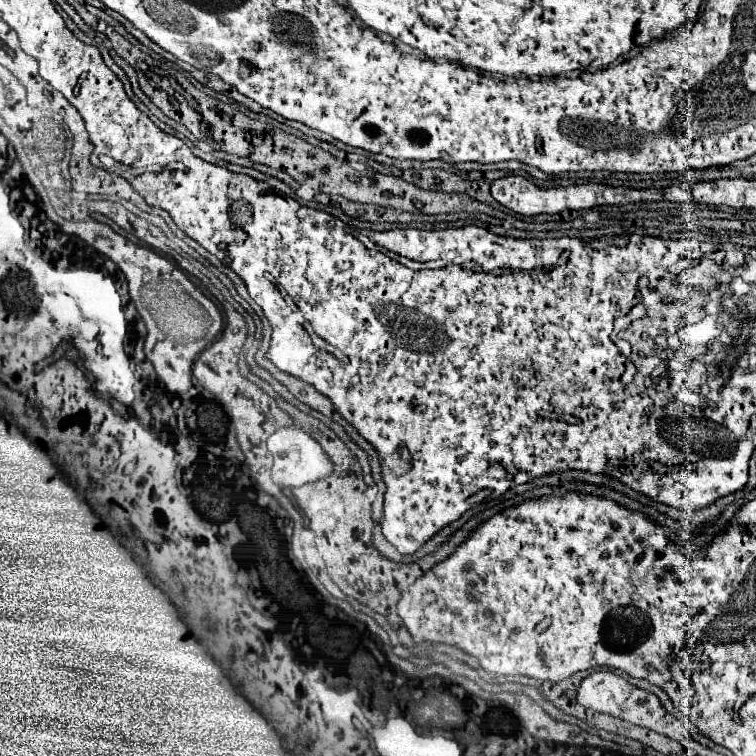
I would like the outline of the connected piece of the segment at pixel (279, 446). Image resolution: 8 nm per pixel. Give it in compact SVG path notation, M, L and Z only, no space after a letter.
M282 427L268 439L268 449L274 455L274 467L272 467L272 479L280 483L282 487L294 489L304 483L318 481L322 477L328 477L332 473L332 463L328 455L322 451L322 447L304 431L294 427Z

